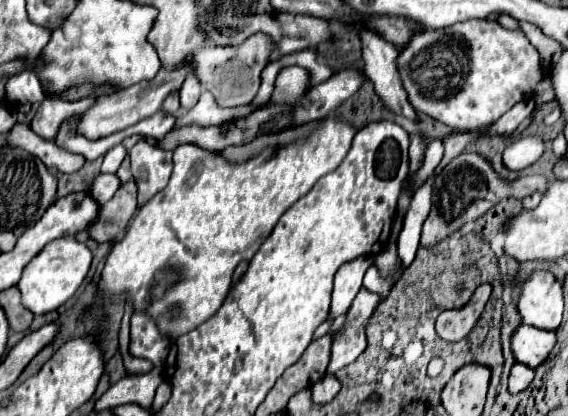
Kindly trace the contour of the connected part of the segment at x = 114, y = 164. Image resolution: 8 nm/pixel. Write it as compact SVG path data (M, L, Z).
M119 144L119 146L113 146L105 156L103 156L103 164L101 164L101 172L115 172L117 168L119 168L119 164L121 164L121 160L125 158L125 154L127 154L127 150Z

